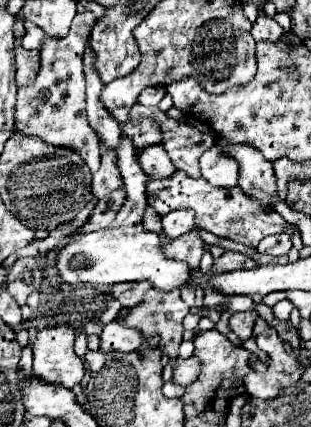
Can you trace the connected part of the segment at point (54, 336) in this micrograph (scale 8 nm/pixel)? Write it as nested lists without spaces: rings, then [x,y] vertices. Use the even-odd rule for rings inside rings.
[[[45,327],[33,341],[33,375],[51,385],[73,389],[85,377],[83,361],[73,353],[77,333],[71,327]]]

